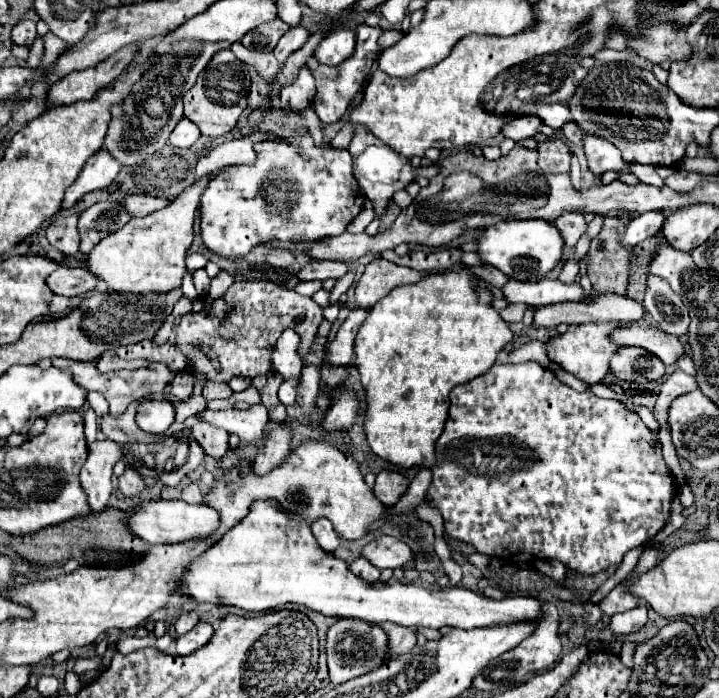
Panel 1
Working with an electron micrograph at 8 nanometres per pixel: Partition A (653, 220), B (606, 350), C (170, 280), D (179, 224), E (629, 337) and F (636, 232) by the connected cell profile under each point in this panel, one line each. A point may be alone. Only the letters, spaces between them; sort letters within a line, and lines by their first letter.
A F
B
C D
E

